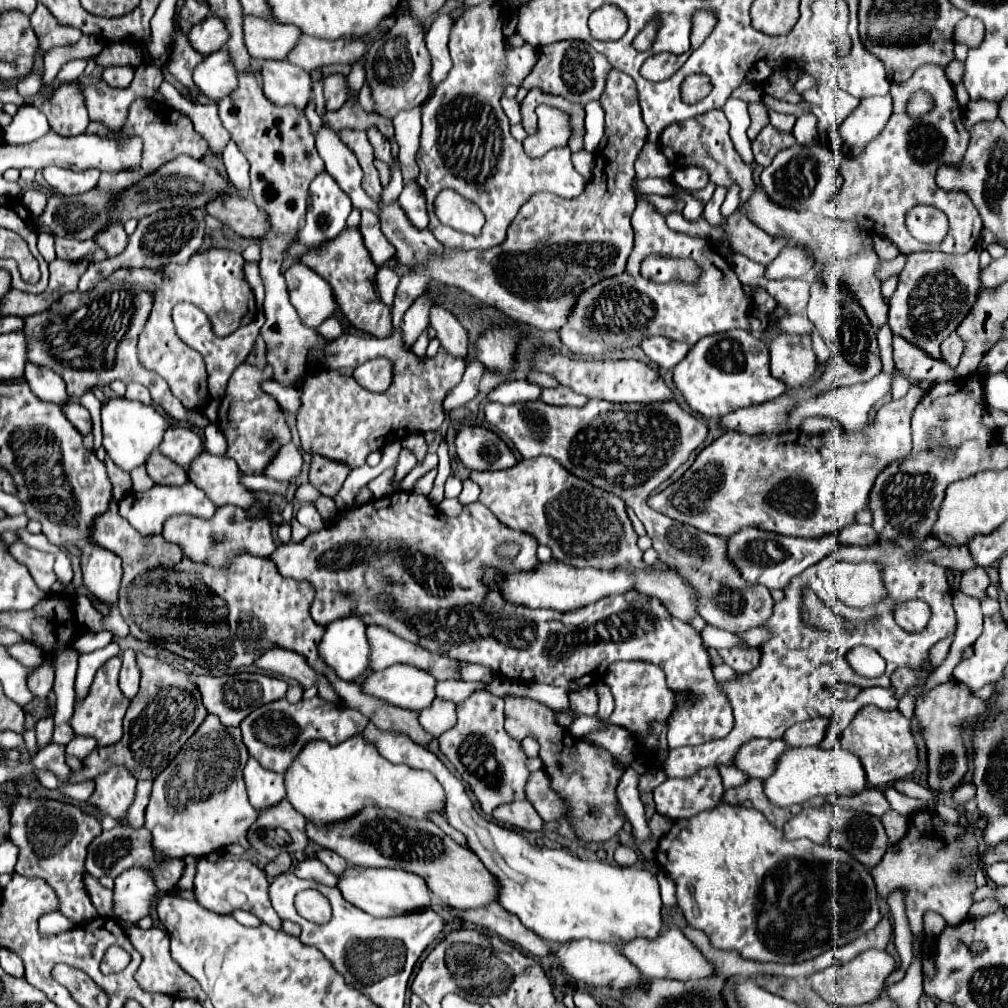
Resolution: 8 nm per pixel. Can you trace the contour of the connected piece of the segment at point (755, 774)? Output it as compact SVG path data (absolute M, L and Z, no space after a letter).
M756 738L742 746L742 752L738 752L736 758L736 768L746 772L750 778L766 780L774 772L776 762L786 752L786 748L788 746L784 740Z

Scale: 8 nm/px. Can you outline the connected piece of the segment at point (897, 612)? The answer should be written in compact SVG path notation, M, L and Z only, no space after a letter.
M908 600L894 608L894 620L906 632L920 632L930 620L930 608L926 602Z

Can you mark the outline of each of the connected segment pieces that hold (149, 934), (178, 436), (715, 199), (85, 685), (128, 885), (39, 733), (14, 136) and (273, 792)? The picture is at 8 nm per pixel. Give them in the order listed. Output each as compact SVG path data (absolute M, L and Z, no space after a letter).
M132 926L128 930L128 936L134 944L134 948L142 954L142 964L136 972L136 980L138 984L146 990L146 992L160 992L172 998L192 998L196 1002L204 1002L206 994L202 992L202 988L198 986L198 982L194 982L194 978L190 978L190 974L186 974L170 956L170 937L166 930L158 927L152 927L148 930Z
M174 426L174 428L166 430L164 440L162 440L158 450L164 456L168 456L170 460L174 460L176 464L188 468L190 462L194 458L198 458L198 454L204 452L204 442L202 442L202 438L192 428Z
M718 186L716 192L714 192L714 196L712 196L712 200L704 208L704 216L706 216L706 220L710 224L722 224L724 222L724 216L720 214L720 206L722 206L724 198L726 198L726 188Z
M112 640L108 646L100 648L100 650L94 650L90 654L82 654L80 660L78 660L78 674L76 674L76 696L82 698L86 696L88 688L90 688L90 682L94 680L94 674L96 670L112 656L118 656L120 654L120 646L116 640Z
M130 868L116 878L114 884L114 916L118 920L138 922L150 914L152 900L158 888L152 872L144 868Z
M42 718L36 724L36 744L38 744L38 748L44 748L52 742L52 732L54 732L54 720L52 718Z
M22 106L12 122L4 128L6 144L24 144L42 138L50 132L50 124L44 114L34 106Z
M250 758L244 768L244 780L246 780L250 802L258 812L276 806L286 798L284 776L262 768L254 758Z

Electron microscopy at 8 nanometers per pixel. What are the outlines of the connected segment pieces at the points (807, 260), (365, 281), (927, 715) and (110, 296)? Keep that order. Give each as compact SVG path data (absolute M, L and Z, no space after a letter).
M796 246L784 248L768 266L766 266L766 278L768 280L784 280L784 278L802 278L812 270L812 258L804 254L804 250L798 250Z
M346 228L334 242L326 242L318 254L304 254L300 258L308 268L318 272L322 278L326 278L334 290L334 296L340 304L340 312L354 324L356 328L376 336L386 338L392 332L392 314L390 308L380 300L374 288L376 280L376 266L370 262L370 252L366 250L362 242L362 234L358 234L358 228Z
M950 680L942 686L932 688L924 696L918 694L916 700L916 718L924 726L924 738L928 746L928 784L934 790L952 790L956 788L966 770L968 770L968 758L966 748L960 744L960 720L970 716L980 716L986 712L986 704L980 698L974 698L970 688L966 688L962 682Z
M118 270L108 280L102 280L94 290L64 294L54 304L54 308L42 314L28 316L22 332L30 340L30 362L60 372L60 376L66 380L72 400L78 400L92 386L102 388L114 380L122 380L124 384L132 380L144 384L150 390L154 404L162 406L170 418L188 420L198 428L206 428L208 418L204 414L186 410L182 402L172 396L166 382L158 374L148 372L136 356L138 334L144 328L146 316L150 314L152 306L152 298L148 296L148 292L158 288L162 280L164 278L154 270Z

